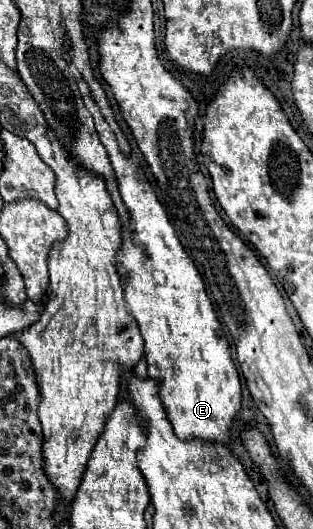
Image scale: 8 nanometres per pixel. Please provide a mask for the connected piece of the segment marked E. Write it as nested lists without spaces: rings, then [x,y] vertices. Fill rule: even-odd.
[[[81,76],[75,78],[81,96],[95,120],[101,144],[107,148],[117,188],[129,214],[129,222],[121,226],[121,248],[115,258],[129,310],[145,338],[149,376],[161,382],[159,394],[177,438],[201,438],[227,446],[231,424],[235,422],[235,414],[241,408],[241,382],[231,360],[225,332],[207,296],[203,278],[193,260],[183,250],[165,208],[145,178],[145,172],[135,160],[121,152],[111,126],[105,122],[89,92],[87,82]],[[155,272],[163,272],[167,280],[155,280]]]

